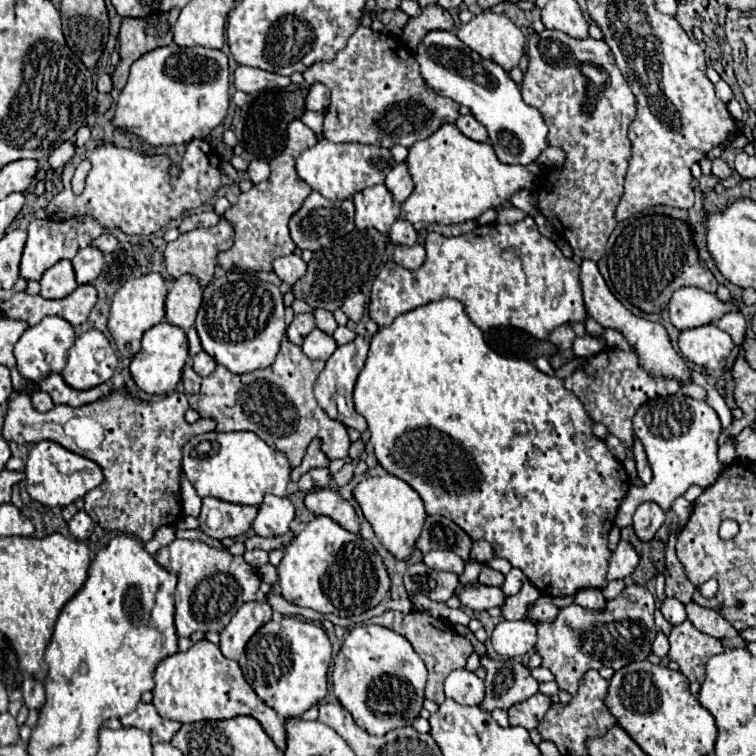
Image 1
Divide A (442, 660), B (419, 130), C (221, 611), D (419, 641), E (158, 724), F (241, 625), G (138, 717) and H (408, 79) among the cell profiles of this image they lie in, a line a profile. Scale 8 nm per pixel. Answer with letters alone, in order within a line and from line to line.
A D
B H
C
E G
F

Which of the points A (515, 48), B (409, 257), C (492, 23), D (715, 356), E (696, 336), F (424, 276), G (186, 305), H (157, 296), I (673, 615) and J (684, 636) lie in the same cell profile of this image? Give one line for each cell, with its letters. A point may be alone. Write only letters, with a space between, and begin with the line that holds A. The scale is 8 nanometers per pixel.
A C
B
D E
F
G
H
I
J

